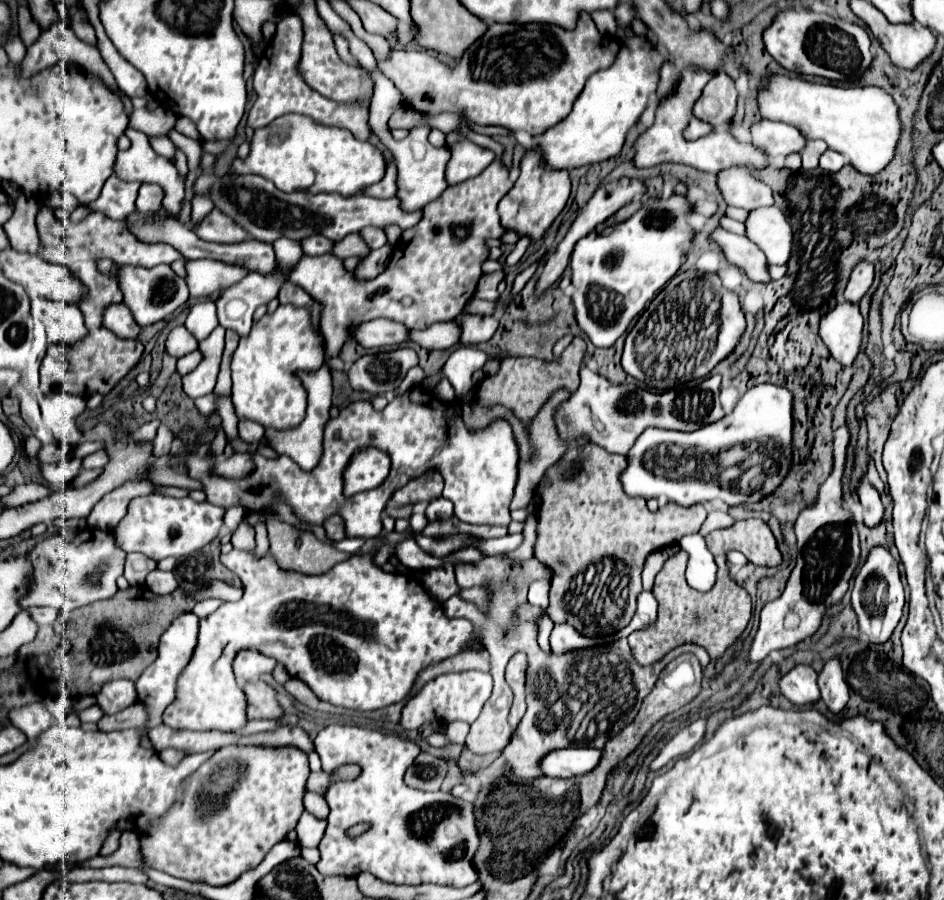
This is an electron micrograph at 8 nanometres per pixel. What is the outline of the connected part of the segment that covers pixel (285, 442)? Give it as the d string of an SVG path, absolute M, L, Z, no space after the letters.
M324 364L316 372L298 372L298 376L300 376L300 382L304 384L304 390L308 394L308 408L306 408L304 420L296 428L286 428L286 430L266 428L264 436L266 436L268 444L278 454L290 456L302 470L312 470L320 462L322 434L324 434L324 426L326 426L328 418L330 418L328 410L330 410L330 400L332 400L332 374L330 374L330 368Z

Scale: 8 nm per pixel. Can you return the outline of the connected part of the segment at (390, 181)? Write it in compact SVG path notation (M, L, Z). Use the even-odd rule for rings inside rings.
M394 160L386 164L386 172L384 172L384 180L368 186L364 190L364 194L374 196L374 198L392 198L398 192L398 184L396 184L396 164Z

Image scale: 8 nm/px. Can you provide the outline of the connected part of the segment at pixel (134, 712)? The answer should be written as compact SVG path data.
M134 702L132 706L116 712L116 714L106 714L102 716L102 720L98 722L98 728L104 732L110 730L126 730L126 728L140 728L144 726L148 720L146 710L140 702Z

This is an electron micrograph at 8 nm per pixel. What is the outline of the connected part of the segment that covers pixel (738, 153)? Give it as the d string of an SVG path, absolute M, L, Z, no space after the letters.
M690 66L682 68L674 92L658 102L654 124L644 134L640 134L634 144L634 158L632 160L634 160L636 168L652 168L662 162L678 162L678 164L686 164L686 166L692 166L702 172L716 174L716 172L730 168L734 164L744 164L752 170L762 170L766 166L768 158L760 148L754 148L754 144L750 144L750 142L736 142L722 128L716 134L708 134L700 140L686 140L682 136L684 128L690 122L690 114L692 114L690 98L700 98L700 92L708 84L708 80L714 76L716 76L716 72L702 70L702 68L690 68Z

